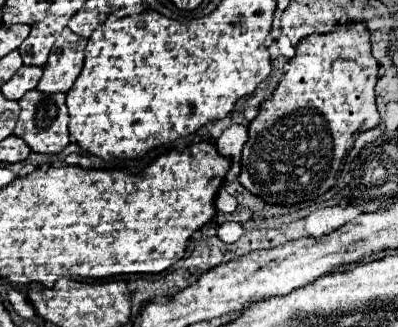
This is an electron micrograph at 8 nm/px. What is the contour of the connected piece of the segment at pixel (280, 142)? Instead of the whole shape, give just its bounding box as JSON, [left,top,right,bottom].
[239,21,381,205]

